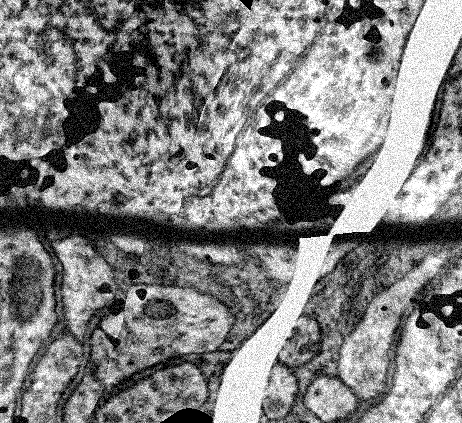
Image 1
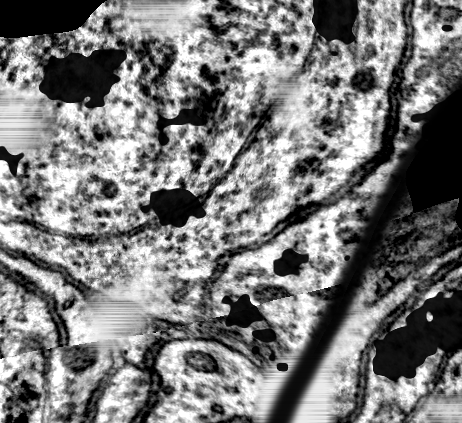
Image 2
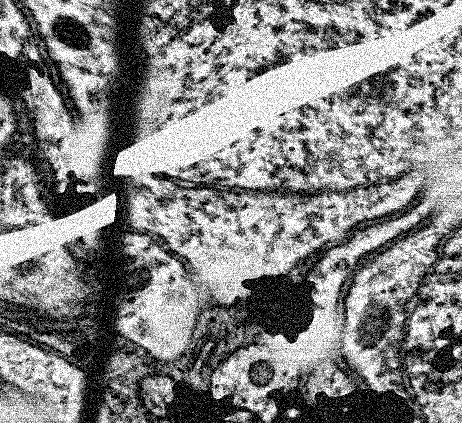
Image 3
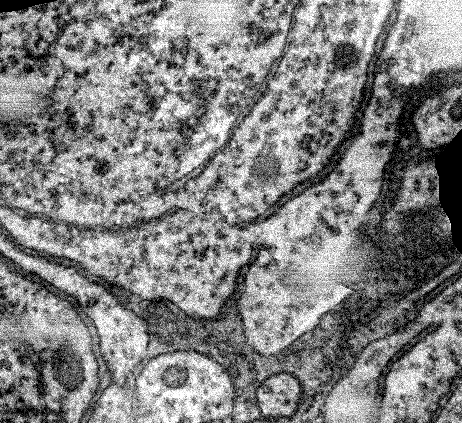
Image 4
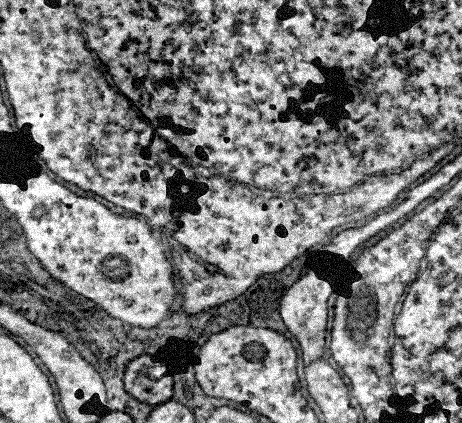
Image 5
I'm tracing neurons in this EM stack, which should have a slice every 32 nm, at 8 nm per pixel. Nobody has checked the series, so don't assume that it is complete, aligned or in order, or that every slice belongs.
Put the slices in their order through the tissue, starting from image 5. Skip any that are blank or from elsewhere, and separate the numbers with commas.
5, 1, 2, 4, 3

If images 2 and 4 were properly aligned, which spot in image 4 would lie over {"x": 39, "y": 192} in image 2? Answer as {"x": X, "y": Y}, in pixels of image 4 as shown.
{"x": 62, "y": 186}

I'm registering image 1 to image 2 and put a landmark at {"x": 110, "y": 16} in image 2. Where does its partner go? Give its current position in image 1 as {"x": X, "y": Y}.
{"x": 123, "y": 14}

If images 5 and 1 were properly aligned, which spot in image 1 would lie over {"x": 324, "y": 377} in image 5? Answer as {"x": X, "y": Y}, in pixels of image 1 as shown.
{"x": 59, "y": 356}

